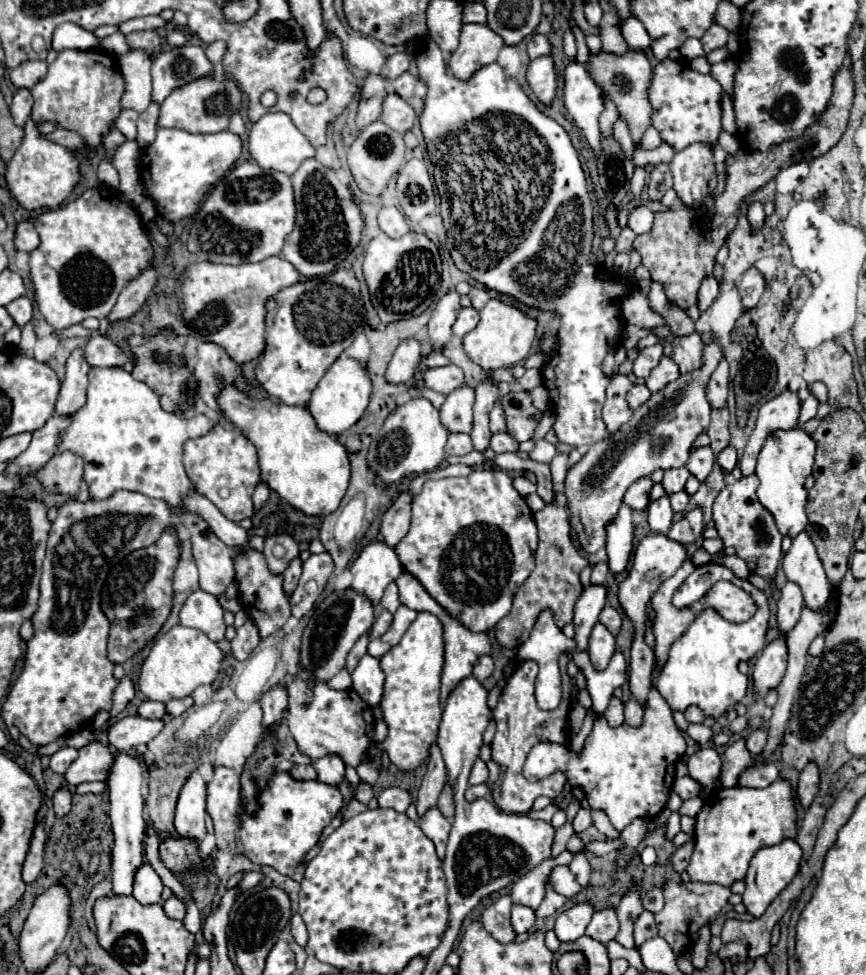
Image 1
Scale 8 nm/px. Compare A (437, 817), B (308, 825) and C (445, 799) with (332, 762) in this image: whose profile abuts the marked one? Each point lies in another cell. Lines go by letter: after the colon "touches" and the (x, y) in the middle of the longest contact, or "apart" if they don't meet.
A: apart
B: touches (327, 782)
C: apart

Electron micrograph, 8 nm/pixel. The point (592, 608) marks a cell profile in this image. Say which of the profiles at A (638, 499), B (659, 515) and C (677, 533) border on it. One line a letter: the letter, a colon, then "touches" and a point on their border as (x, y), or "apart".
A: apart
B: apart
C: apart

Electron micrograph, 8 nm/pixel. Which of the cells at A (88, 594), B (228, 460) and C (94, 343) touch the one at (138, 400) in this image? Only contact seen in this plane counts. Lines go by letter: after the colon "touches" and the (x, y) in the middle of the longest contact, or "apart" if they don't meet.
A: touches (133, 491)
B: touches (184, 445)
C: touches (106, 366)

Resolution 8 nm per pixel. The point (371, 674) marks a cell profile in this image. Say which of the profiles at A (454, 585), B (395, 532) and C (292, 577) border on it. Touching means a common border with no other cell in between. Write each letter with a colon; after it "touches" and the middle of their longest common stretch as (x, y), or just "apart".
A: apart
B: apart
C: apart

